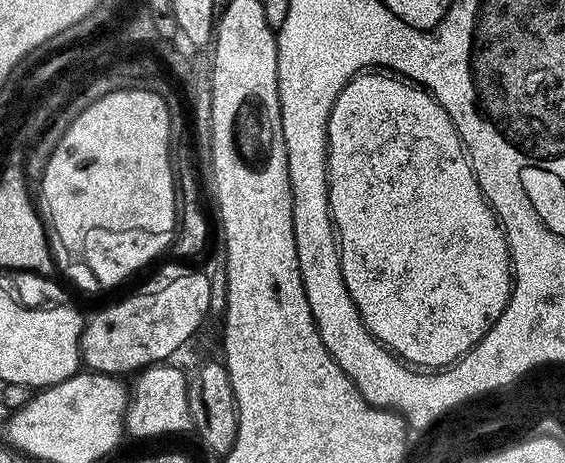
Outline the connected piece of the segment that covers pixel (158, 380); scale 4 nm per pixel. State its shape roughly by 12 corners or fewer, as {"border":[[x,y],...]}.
{"border":[[172,362],[136,372],[125,431],[137,439],[194,426],[191,383]]}

